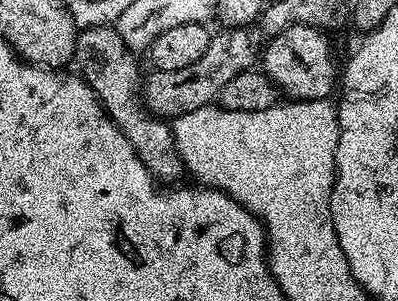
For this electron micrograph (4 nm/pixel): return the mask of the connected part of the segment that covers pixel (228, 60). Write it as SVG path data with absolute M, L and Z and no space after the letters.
M244 27L222 29L219 35L217 33L211 34L208 49L204 53L204 57L200 57L200 61L195 61L193 65L187 65L185 69L176 69L175 71L151 70L151 75L149 72L144 79L144 106L146 110L151 115L172 121L176 116L188 113L192 109L211 106L221 96L224 85L228 85L228 81L232 81L232 77L236 77L236 73L251 70L255 66L260 55L260 43L258 47L257 38L259 39L259 36L253 30Z

